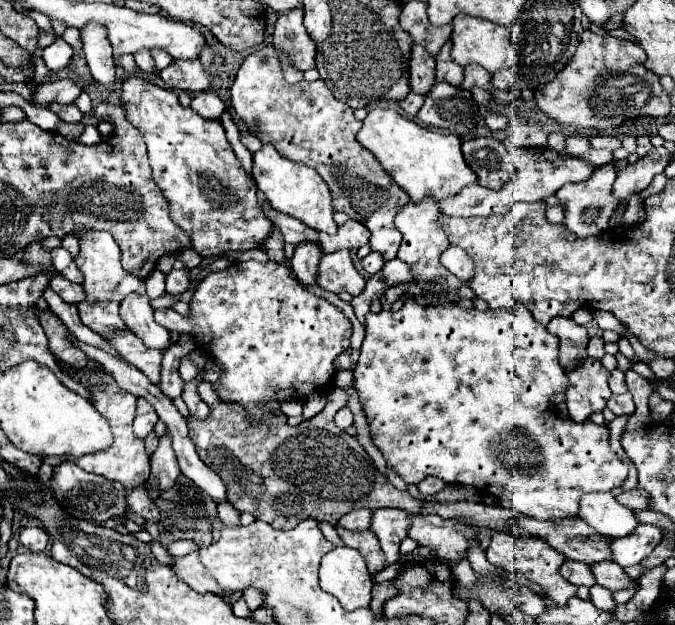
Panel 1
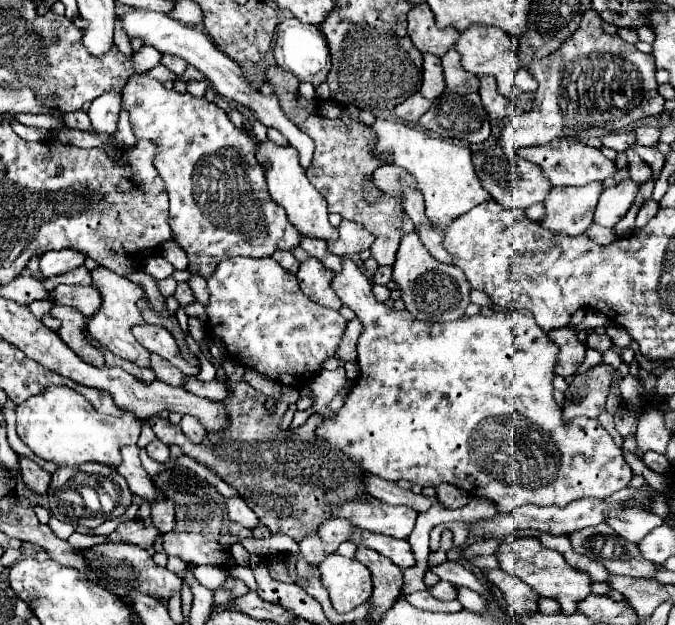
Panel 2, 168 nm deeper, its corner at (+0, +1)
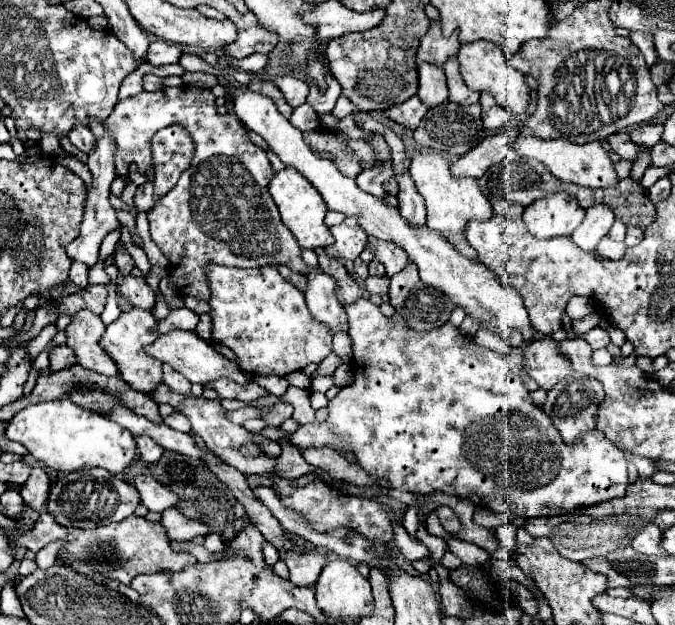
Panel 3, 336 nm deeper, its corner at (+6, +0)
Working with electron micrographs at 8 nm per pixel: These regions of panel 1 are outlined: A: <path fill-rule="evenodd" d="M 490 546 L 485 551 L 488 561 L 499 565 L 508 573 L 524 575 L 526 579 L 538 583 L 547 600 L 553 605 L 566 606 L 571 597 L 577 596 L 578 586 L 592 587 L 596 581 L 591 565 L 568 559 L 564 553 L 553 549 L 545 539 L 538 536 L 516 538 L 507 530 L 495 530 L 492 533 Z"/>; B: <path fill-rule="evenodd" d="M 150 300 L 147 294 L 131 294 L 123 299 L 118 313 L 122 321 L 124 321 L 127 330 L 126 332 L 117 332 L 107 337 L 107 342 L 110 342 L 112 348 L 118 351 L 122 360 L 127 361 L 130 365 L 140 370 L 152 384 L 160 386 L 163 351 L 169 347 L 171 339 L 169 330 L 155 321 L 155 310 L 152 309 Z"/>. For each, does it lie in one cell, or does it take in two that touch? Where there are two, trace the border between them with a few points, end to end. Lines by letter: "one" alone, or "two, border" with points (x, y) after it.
A: two, border (566, 558), (560, 565), (559, 572), (577, 586)
B: two, border (127, 330), (129, 329), (133, 332), (147, 346), (157, 348), (162, 352)

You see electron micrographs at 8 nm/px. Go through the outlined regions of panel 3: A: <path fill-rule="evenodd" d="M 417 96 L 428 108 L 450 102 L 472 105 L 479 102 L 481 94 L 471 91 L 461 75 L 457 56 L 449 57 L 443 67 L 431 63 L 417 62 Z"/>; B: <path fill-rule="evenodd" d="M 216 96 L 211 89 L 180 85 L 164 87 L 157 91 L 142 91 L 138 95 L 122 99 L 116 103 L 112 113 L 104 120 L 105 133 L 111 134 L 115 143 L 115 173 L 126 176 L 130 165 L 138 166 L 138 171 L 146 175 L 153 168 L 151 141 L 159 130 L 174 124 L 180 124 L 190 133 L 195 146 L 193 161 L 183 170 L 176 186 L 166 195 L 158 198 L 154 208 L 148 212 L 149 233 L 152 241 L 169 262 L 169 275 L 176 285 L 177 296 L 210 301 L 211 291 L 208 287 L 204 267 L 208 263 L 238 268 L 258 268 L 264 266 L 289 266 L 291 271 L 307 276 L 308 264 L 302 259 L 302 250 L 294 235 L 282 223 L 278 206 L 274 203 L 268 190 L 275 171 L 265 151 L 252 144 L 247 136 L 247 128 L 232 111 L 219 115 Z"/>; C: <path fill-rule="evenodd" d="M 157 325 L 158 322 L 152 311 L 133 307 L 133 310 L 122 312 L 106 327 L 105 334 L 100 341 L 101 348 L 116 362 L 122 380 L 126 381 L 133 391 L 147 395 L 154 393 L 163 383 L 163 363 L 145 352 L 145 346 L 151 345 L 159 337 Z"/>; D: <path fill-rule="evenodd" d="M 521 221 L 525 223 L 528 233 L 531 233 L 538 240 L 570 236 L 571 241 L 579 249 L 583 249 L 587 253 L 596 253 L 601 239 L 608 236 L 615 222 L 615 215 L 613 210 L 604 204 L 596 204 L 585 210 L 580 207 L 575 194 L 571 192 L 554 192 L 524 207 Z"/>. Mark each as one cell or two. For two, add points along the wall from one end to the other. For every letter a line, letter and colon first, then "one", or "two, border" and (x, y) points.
A: two, border (443, 67), (446, 83), (449, 99)
B: one
C: one
D: two, border (585, 210), (581, 223), (571, 235)

